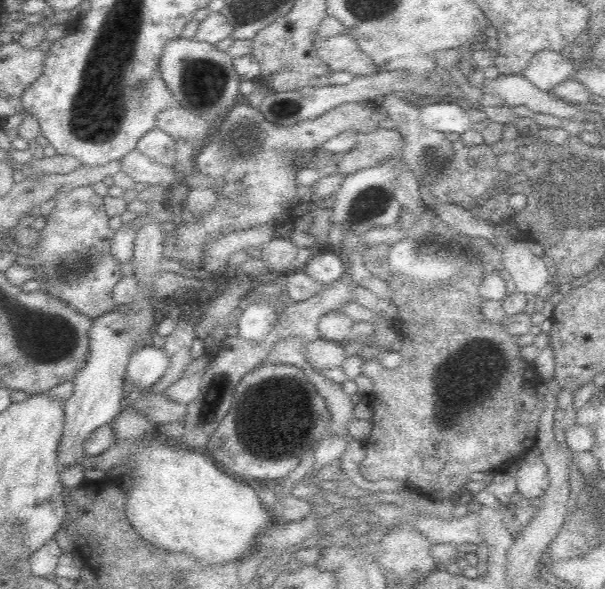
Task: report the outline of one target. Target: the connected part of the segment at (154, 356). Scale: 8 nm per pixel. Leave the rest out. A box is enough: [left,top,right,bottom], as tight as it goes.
[124,343,168,391]

